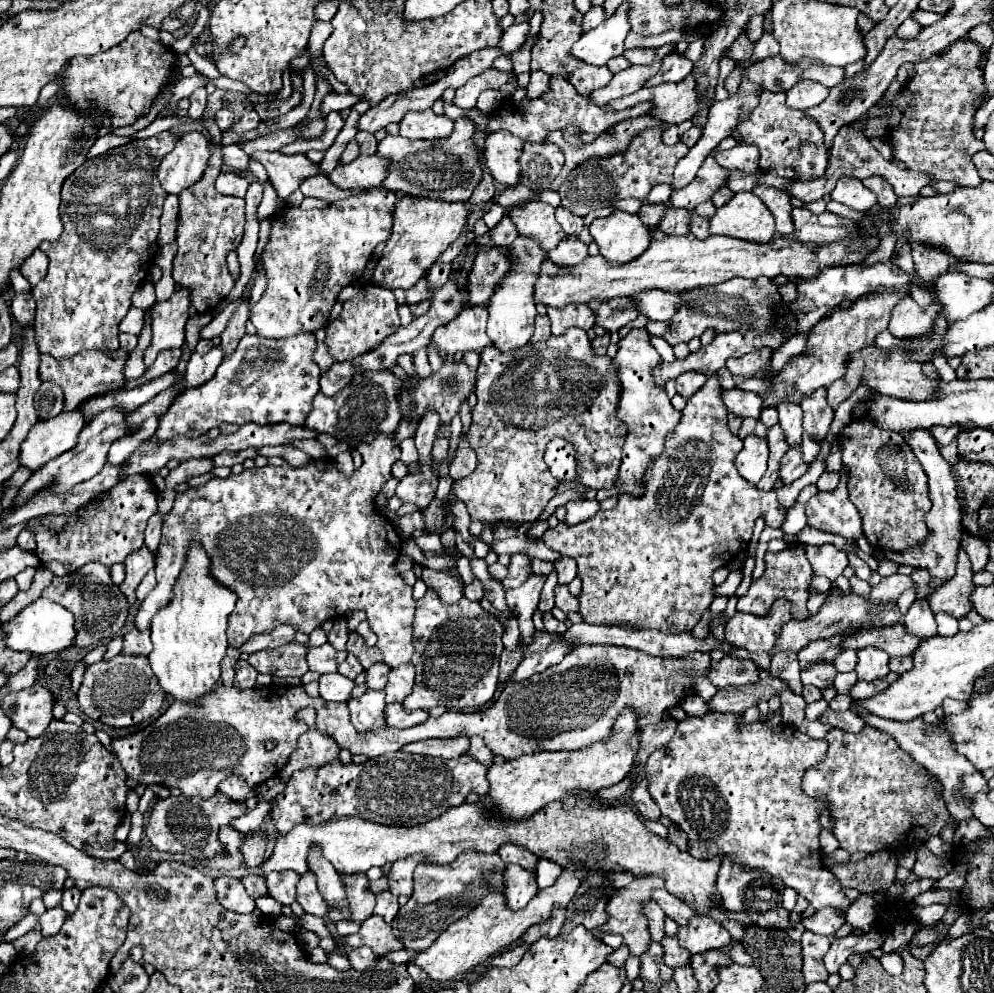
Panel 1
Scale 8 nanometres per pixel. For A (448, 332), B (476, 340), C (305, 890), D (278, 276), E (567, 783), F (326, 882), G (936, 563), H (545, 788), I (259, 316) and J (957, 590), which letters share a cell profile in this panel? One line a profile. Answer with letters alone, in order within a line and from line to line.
A B
C
D I
E H
F
G
J

